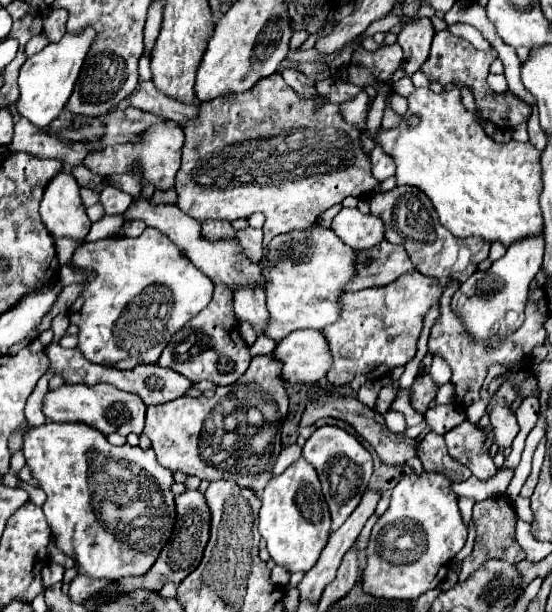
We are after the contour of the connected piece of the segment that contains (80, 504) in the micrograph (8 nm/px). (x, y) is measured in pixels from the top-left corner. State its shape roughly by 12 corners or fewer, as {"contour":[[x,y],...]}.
{"contour":[[84,422],[26,434],[78,574],[150,570],[172,472]]}

